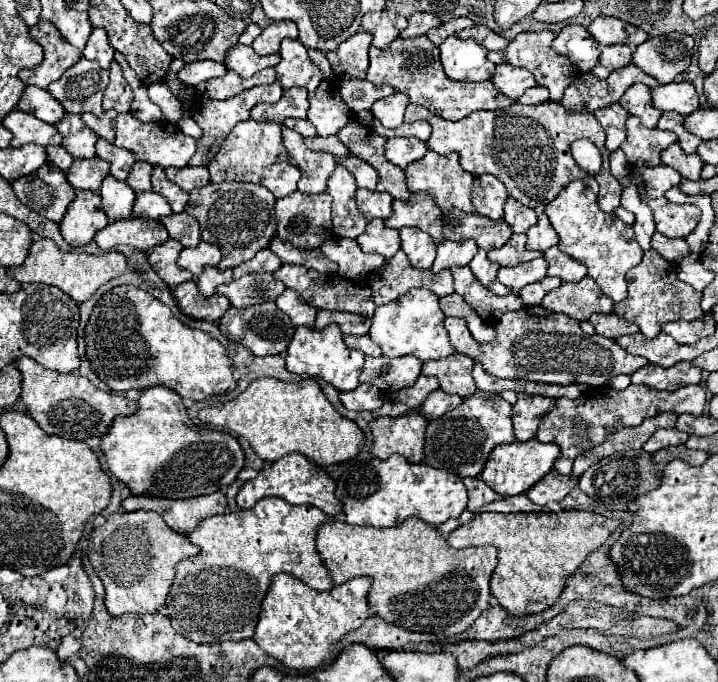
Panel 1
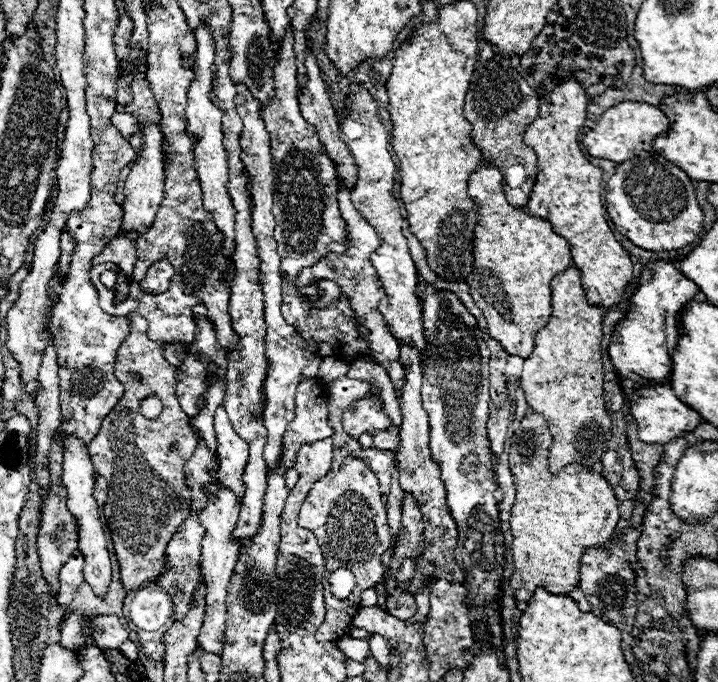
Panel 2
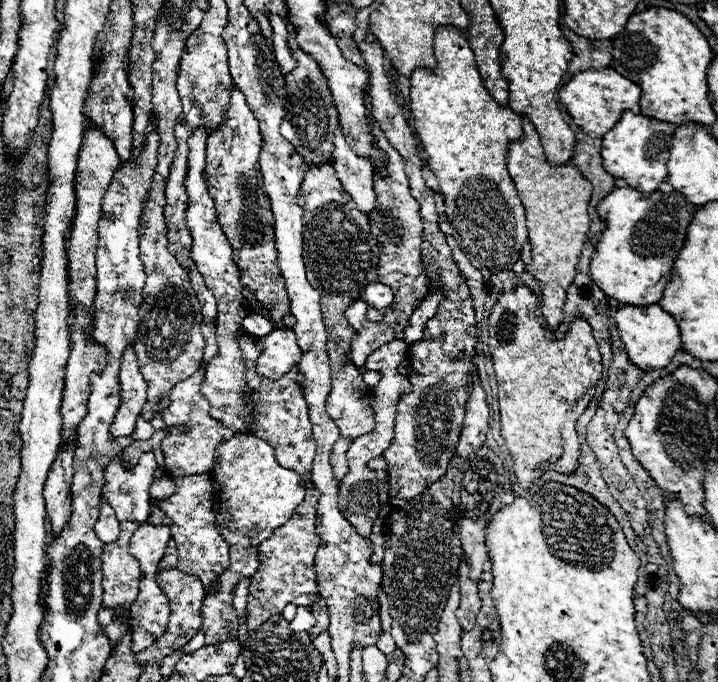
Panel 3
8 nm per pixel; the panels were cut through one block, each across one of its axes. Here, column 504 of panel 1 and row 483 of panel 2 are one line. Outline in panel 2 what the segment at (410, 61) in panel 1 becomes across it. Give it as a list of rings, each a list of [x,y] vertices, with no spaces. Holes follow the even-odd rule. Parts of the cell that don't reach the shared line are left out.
[[[96,476],[96,486],[94,486],[94,498],[100,506],[104,506],[104,500],[106,500],[106,494],[108,494],[108,482],[102,478],[102,476]]]

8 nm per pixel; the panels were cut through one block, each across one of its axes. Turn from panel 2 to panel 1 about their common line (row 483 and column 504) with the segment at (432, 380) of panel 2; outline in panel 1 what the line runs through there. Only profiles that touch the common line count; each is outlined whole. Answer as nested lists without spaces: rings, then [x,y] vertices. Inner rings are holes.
[[[536,438],[528,440],[528,442],[512,442],[512,444],[500,444],[496,446],[486,464],[484,464],[484,470],[480,474],[480,478],[498,494],[502,496],[516,496],[516,494],[522,494],[526,492],[530,486],[534,486],[540,478],[544,478],[552,466],[554,466],[554,460],[560,456],[560,448],[556,444],[544,444]]]

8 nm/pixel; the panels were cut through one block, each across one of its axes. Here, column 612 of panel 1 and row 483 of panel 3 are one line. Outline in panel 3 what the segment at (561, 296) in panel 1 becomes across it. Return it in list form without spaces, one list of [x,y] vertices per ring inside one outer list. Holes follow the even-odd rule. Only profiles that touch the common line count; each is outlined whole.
[[[248,336],[240,342],[240,350],[244,354],[244,364],[246,364],[246,380],[248,380],[248,388],[250,388],[250,396],[254,402],[254,420],[258,422],[258,428],[252,428],[250,434],[266,440],[274,450],[276,450],[276,458],[284,468],[296,470],[300,472],[302,484],[308,486],[308,478],[310,478],[310,466],[314,460],[314,440],[312,440],[312,426],[310,426],[310,418],[308,418],[308,404],[300,392],[300,386],[296,384],[298,378],[298,368],[294,366],[288,374],[284,374],[280,380],[268,380],[268,378],[260,378],[256,374],[256,356],[260,356],[258,348],[256,348],[256,336]]]

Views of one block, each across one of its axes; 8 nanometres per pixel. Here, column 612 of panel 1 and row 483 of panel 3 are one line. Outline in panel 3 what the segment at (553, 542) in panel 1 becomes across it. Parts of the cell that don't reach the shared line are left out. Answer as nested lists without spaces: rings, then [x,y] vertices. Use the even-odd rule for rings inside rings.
[[[520,284],[510,292],[500,292],[496,304],[490,310],[490,322],[488,322],[488,334],[490,334],[490,352],[494,362],[494,372],[498,380],[498,406],[500,406],[500,426],[502,426],[502,438],[506,440],[506,446],[514,460],[514,474],[518,478],[518,484],[522,488],[530,488],[536,478],[544,470],[556,470],[564,474],[572,474],[576,468],[578,456],[580,456],[580,444],[576,436],[576,420],[580,414],[588,408],[596,384],[602,376],[602,358],[598,352],[598,344],[592,336],[592,328],[584,318],[576,318],[570,324],[570,330],[564,334],[562,340],[548,338],[544,326],[538,322],[536,316],[538,298],[536,294],[526,286]],[[558,464],[564,464],[568,468],[554,468]]]

